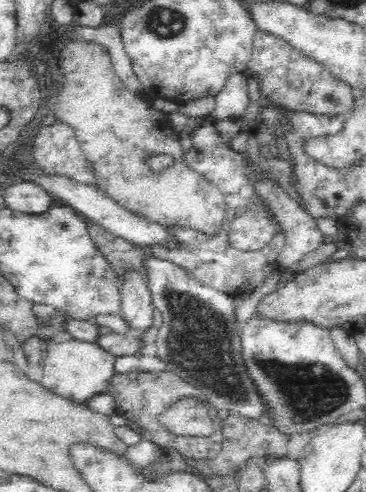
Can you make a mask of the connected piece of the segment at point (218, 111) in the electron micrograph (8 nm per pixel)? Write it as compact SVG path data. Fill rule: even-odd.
M233 74L223 88L223 94L217 96L217 108L211 114L211 122L239 120L249 106L249 74Z

